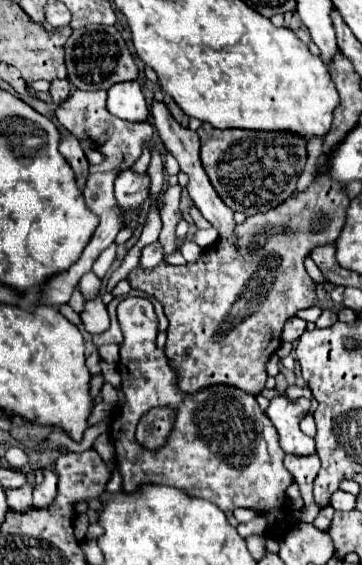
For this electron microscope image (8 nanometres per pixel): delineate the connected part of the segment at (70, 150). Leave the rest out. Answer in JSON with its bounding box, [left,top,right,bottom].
[60,137,88,189]

